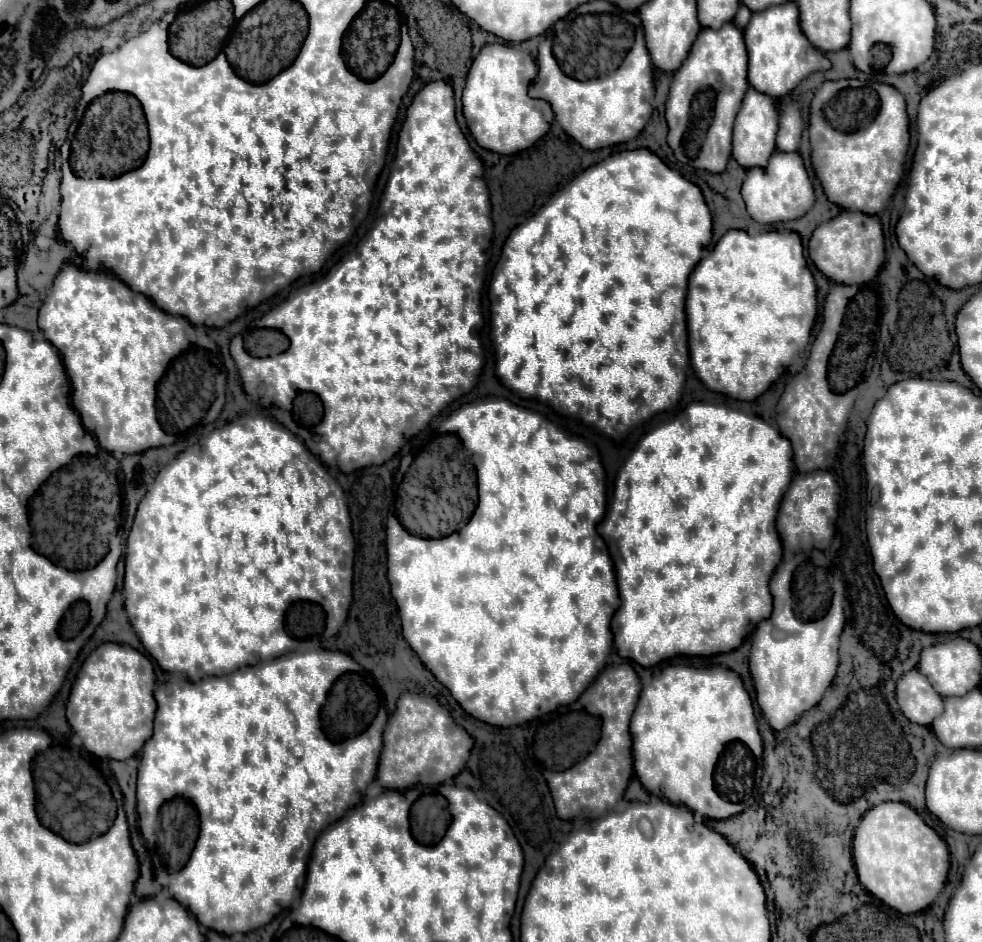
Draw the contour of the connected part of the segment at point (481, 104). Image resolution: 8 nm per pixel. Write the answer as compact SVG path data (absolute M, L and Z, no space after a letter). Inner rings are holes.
M492 43L480 49L470 67L462 93L468 129L476 137L480 147L510 155L532 147L532 143L548 133L554 119L552 107L542 99L528 97L528 87L536 75L538 67L530 51L512 47L508 43Z

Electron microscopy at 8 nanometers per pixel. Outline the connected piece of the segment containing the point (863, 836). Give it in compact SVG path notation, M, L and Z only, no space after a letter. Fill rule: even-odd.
M884 801L868 809L854 833L854 865L860 883L900 913L926 909L942 891L950 869L946 841L906 803Z

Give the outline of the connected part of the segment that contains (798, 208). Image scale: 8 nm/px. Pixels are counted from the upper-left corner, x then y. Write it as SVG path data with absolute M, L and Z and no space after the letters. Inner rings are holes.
M774 151L772 159L766 167L752 167L742 185L742 197L746 201L746 209L758 223L776 223L790 221L802 217L816 201L814 185L808 177L804 161L798 151L784 153Z

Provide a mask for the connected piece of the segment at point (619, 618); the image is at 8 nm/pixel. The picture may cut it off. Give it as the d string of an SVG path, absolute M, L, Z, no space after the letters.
M692 403L678 419L656 427L640 441L638 449L630 455L630 459L624 463L624 467L616 477L614 501L610 505L604 523L600 525L600 535L606 539L606 545L610 547L610 555L616 565L616 579L618 579L622 605L612 619L612 633L618 653L624 659L636 661L642 667L654 667L660 661L670 659L674 655L694 657L694 655L714 655L714 653L732 651L742 645L744 637L748 637L748 633L754 627L754 621L758 625L762 619L766 619L772 613L772 595L768 589L768 581L782 559L782 543L776 531L776 513L782 495L788 489L792 473L794 473L794 463L792 463L790 441L776 427L768 425L762 417L736 411L722 403Z

